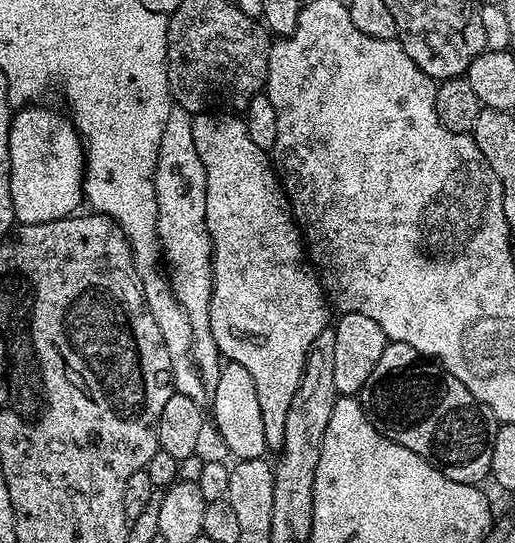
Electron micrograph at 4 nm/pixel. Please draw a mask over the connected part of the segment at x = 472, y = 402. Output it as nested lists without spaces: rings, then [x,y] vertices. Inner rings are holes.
[[[405,342],[388,343],[385,354],[381,354],[381,362],[373,366],[373,374],[369,374],[369,382],[365,382],[363,391],[357,397],[363,406],[363,413],[373,422],[373,426],[385,438],[413,450],[419,456],[425,456],[437,462],[442,468],[445,478],[453,478],[453,482],[482,485],[491,474],[493,462],[493,438],[497,421],[479,401],[469,394],[469,390],[453,374],[443,369],[443,365],[422,356],[413,346]]]

